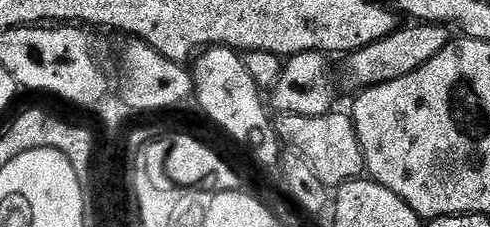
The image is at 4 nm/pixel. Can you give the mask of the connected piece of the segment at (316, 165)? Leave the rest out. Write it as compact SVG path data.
M332 111L325 115L310 117L309 115L282 114L274 122L273 129L281 140L294 152L299 153L317 171L317 179L328 187L338 187L346 181L358 181L364 176L365 166L361 143L357 139L355 122L338 111Z

